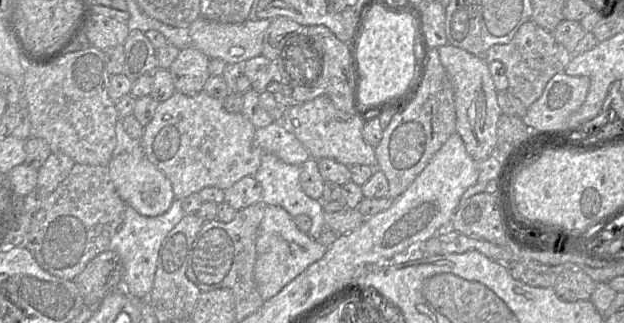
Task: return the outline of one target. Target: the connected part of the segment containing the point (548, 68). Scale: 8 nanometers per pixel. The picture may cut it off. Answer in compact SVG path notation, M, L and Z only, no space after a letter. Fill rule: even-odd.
M531 19L518 29L508 44L497 44L489 48L483 58L489 63L500 61L505 67L508 91L529 108L542 94L549 80L564 72L572 53L558 43L550 31L537 25Z

